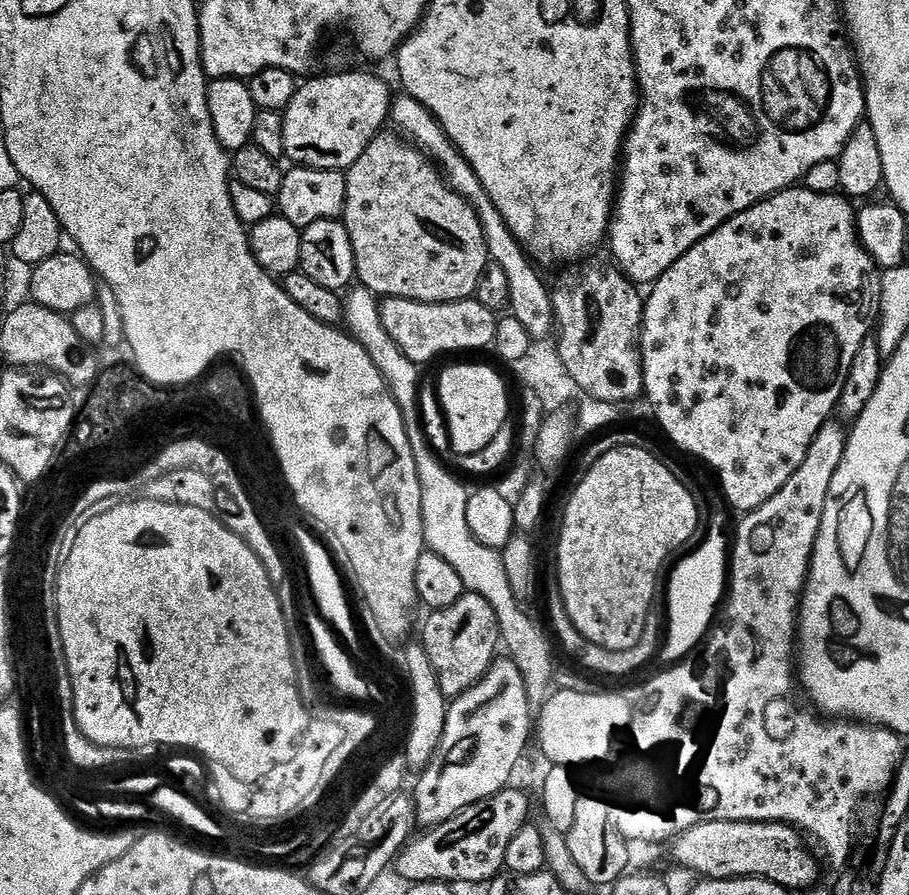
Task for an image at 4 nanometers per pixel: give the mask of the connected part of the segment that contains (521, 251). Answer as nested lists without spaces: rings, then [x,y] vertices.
[[[400,94],[393,99],[390,120],[393,125],[400,124],[399,131],[405,137],[411,138],[425,153],[435,157],[448,183],[474,206],[486,238],[489,261],[495,267],[496,264],[500,267],[500,272],[504,275],[505,282],[508,283],[508,300],[512,303],[511,316],[525,322],[533,322],[532,320],[555,321],[556,311],[552,305],[552,292],[540,281],[540,276],[536,273],[538,271],[537,265],[526,255],[525,245],[516,239],[510,226],[506,226],[498,206],[494,206],[490,194],[486,194],[482,182],[474,174],[472,167],[457,152],[456,145],[448,139],[448,135],[445,134],[428,108],[419,104],[413,96]]]

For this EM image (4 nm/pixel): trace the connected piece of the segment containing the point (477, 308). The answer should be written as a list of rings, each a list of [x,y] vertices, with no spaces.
[[[384,298],[379,301],[382,326],[386,326],[386,334],[394,338],[394,342],[404,351],[406,358],[413,360],[417,366],[424,366],[427,360],[432,360],[443,352],[476,352],[479,348],[491,349],[496,338],[498,316],[478,301],[479,299],[473,298],[449,304],[423,304],[402,298]]]

